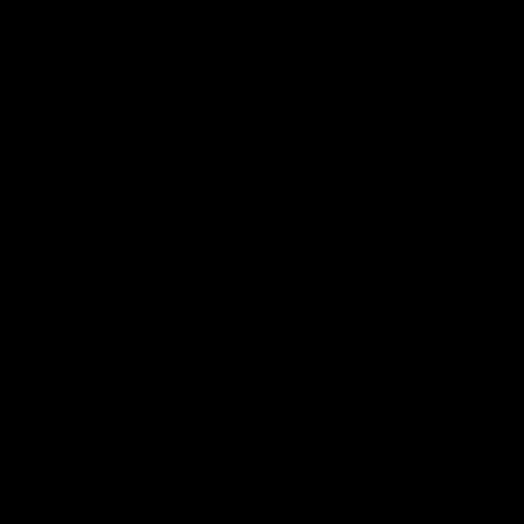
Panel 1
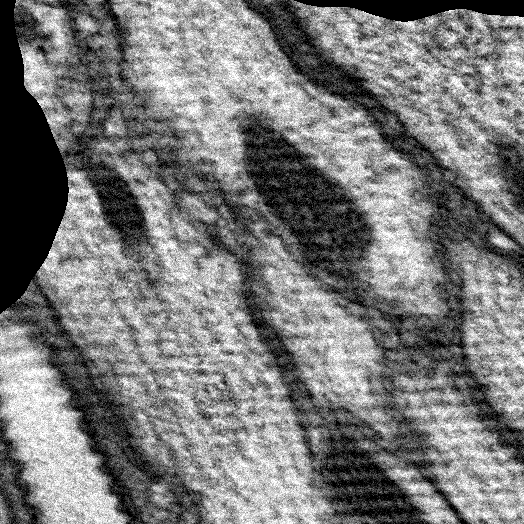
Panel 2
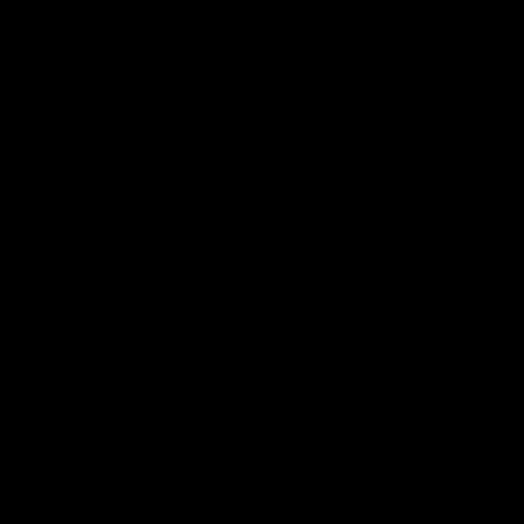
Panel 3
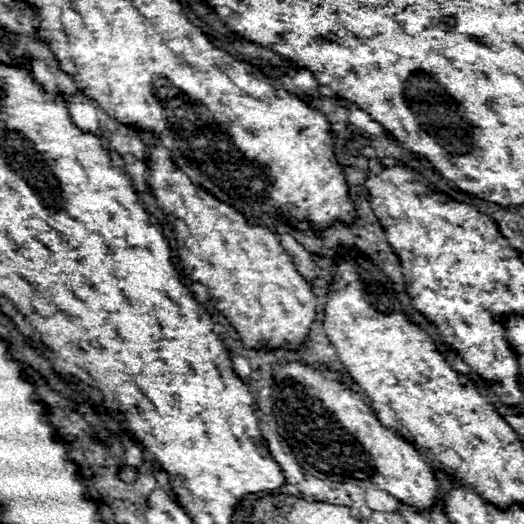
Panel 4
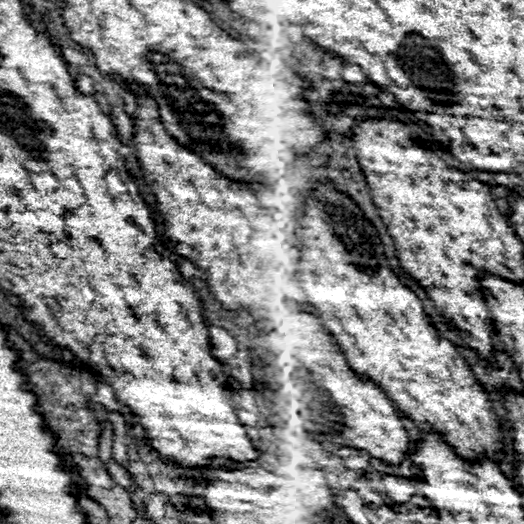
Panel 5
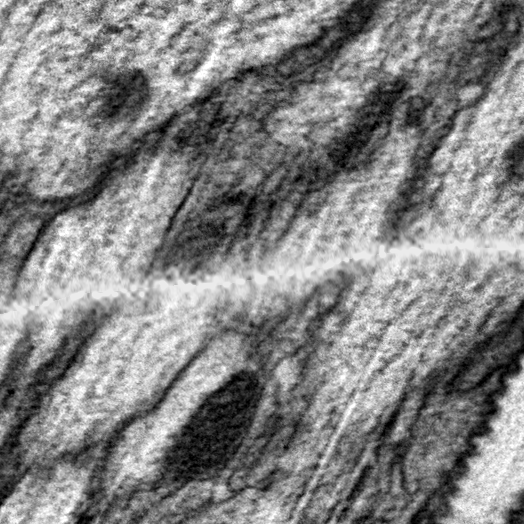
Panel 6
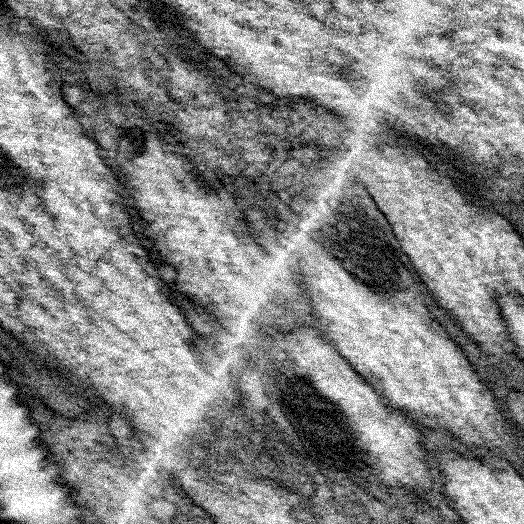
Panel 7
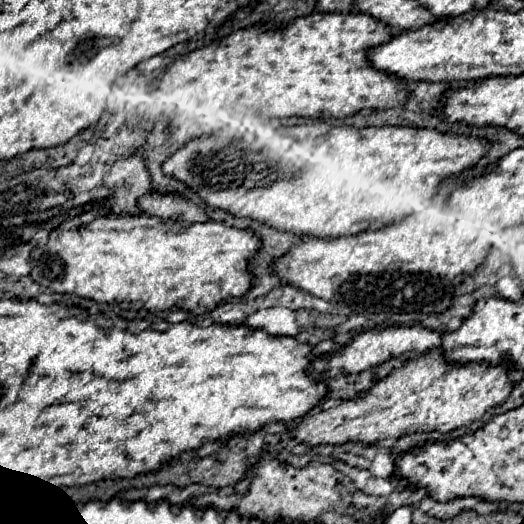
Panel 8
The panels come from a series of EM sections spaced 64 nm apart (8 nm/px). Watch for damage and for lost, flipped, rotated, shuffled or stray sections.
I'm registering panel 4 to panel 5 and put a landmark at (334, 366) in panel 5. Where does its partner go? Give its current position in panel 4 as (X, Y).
(354, 406)

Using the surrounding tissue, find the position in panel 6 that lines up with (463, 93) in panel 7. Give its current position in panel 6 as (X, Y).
(98, 87)

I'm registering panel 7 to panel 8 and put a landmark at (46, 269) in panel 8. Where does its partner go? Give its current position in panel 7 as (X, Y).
(128, 139)

